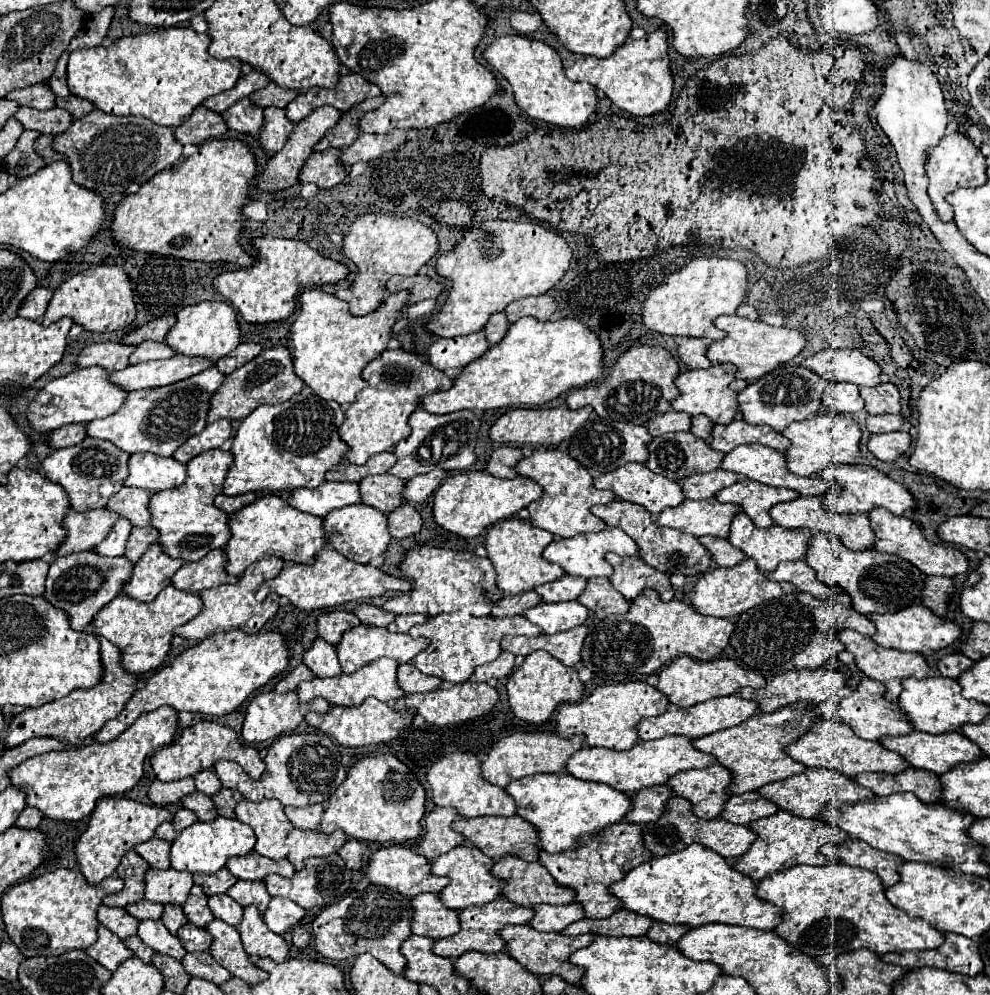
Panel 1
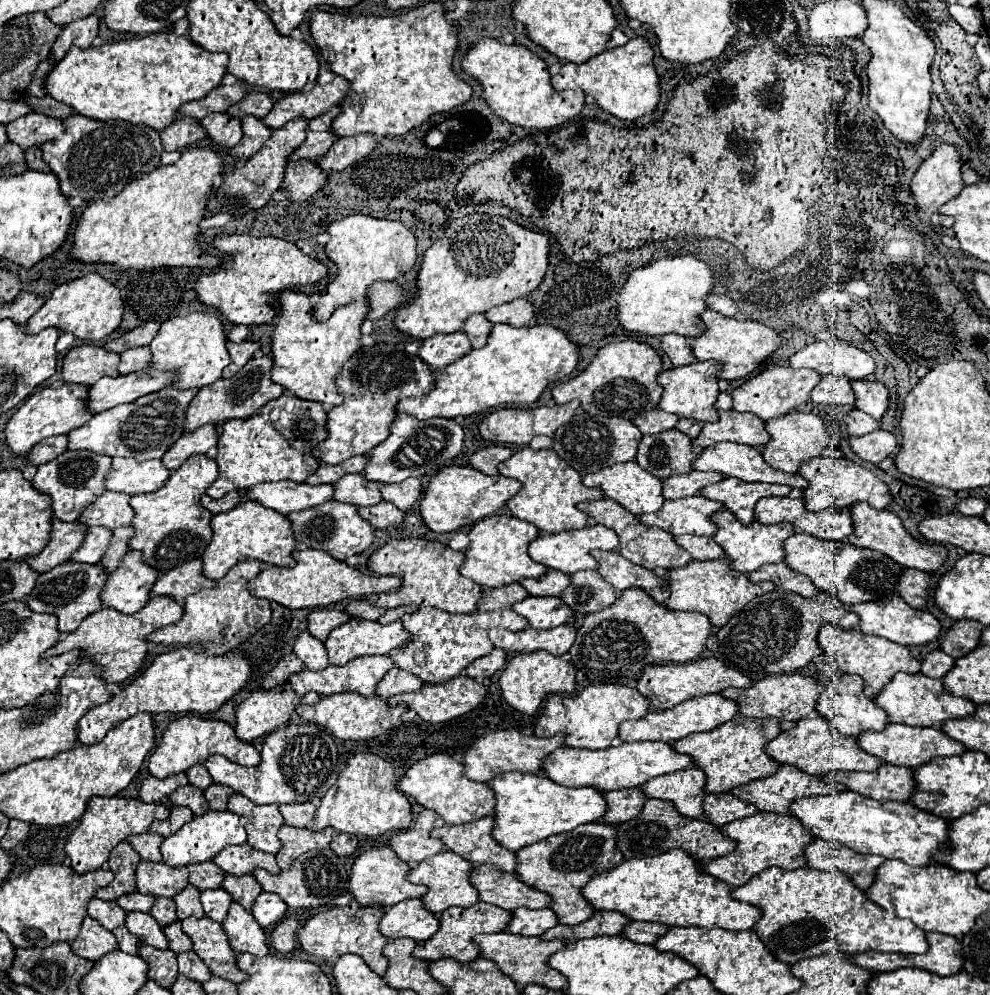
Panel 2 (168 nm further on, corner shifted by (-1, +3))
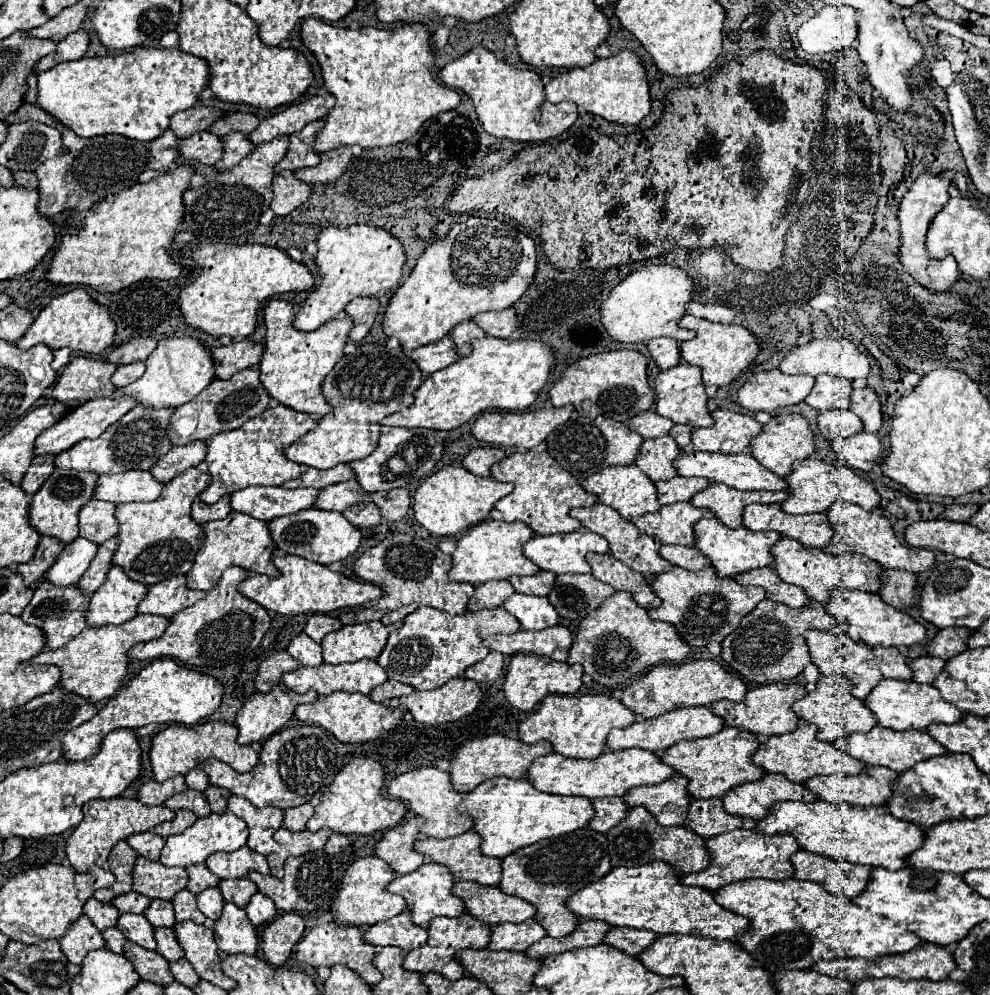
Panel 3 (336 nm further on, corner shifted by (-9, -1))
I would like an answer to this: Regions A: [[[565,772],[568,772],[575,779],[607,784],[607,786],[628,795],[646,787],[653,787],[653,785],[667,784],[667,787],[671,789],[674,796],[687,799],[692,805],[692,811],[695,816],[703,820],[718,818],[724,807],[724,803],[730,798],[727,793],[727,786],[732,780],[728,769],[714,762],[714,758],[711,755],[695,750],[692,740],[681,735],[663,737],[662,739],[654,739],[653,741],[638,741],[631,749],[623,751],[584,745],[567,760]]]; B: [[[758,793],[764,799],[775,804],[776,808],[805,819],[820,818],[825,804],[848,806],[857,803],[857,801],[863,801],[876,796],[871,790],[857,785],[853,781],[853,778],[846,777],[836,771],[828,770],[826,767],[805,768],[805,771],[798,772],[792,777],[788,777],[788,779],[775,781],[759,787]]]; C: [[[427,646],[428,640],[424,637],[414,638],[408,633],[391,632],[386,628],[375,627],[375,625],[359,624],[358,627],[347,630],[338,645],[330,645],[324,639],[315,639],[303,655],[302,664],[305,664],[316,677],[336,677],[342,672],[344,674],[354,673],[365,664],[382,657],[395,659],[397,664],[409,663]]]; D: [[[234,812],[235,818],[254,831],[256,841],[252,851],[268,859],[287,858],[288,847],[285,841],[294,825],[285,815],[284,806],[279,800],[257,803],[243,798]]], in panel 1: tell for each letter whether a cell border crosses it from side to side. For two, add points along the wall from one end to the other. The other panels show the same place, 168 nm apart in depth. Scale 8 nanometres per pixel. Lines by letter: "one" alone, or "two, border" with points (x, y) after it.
A: two, border (713, 762), (703, 767), (693, 767), (673, 774), (666, 783)
B: one
C: two, border (334, 645), (336, 658), (342, 671)
D: one

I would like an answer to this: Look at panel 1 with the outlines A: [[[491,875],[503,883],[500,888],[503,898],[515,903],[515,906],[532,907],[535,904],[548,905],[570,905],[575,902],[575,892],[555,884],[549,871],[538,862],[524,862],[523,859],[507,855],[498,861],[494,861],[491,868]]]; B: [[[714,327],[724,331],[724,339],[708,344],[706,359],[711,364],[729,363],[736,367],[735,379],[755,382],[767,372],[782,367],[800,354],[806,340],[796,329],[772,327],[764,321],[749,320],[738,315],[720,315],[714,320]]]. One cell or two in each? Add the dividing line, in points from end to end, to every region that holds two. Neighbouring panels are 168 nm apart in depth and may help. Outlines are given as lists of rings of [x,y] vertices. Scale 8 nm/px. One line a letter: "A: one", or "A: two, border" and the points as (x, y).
A: one
B: one

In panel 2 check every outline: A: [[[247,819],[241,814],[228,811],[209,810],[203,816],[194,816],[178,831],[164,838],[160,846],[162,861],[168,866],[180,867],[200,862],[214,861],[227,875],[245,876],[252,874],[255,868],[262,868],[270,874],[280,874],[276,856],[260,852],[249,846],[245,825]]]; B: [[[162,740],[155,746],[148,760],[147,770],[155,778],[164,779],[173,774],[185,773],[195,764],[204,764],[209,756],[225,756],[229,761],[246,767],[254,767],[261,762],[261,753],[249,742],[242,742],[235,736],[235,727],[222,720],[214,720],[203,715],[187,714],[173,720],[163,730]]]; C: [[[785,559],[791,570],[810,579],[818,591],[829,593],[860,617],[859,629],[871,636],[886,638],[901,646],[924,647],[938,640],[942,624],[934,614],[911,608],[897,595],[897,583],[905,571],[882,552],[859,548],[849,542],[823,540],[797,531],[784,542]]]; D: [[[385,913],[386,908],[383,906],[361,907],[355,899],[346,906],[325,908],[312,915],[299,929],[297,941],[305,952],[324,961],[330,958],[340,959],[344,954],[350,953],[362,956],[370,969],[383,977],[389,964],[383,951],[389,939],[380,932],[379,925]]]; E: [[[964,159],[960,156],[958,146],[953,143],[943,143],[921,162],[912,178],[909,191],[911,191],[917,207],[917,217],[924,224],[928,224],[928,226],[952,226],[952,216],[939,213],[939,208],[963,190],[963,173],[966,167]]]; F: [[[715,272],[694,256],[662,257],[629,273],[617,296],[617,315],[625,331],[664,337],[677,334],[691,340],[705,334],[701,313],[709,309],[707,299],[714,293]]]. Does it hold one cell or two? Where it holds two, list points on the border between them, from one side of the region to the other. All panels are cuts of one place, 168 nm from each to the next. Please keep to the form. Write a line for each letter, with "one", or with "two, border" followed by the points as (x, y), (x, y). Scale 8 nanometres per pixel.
A: two, border (246, 843), (226, 845), (214, 857), (214, 860)
B: one
C: two, border (896, 595), (855, 603), (849, 607)
D: one
E: one
F: one

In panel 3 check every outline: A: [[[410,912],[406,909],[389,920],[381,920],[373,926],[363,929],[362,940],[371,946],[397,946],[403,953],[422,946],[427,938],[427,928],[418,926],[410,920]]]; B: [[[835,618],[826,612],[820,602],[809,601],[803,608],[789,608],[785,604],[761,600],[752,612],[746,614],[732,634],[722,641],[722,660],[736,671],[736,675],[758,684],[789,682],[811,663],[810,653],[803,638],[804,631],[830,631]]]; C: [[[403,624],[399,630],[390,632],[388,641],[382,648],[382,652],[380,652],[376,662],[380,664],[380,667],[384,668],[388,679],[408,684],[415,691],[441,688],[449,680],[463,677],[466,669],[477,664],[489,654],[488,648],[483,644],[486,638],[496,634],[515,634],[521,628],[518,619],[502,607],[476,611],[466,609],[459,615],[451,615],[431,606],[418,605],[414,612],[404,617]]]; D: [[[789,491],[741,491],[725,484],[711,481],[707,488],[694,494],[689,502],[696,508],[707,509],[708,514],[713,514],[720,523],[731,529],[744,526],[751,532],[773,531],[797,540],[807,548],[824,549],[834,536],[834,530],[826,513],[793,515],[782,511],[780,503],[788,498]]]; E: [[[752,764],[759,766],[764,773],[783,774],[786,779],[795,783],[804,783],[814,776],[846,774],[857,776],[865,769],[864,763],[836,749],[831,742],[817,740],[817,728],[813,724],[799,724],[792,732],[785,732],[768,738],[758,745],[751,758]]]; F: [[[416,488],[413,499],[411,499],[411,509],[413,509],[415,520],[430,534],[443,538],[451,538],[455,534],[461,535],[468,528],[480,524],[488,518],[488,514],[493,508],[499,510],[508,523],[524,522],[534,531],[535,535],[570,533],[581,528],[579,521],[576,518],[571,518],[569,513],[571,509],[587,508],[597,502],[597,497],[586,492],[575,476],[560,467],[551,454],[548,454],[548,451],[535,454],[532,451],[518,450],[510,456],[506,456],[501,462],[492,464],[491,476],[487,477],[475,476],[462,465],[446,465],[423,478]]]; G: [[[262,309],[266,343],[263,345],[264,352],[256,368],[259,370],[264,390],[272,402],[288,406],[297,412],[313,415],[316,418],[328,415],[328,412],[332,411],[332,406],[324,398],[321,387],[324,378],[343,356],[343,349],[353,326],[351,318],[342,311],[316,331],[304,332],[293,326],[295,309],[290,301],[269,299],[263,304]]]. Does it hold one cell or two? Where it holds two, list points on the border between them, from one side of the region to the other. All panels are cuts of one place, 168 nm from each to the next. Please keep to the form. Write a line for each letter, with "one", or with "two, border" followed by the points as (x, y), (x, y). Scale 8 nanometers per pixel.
A: one
B: one
C: one
D: two, border (778, 505), (776, 503), (750, 503), (742, 512), (741, 523), (743, 525)
E: one
F: two, border (491, 474), (499, 481), (510, 482), (513, 485), (513, 490), (502, 497), (494, 507)
G: one

